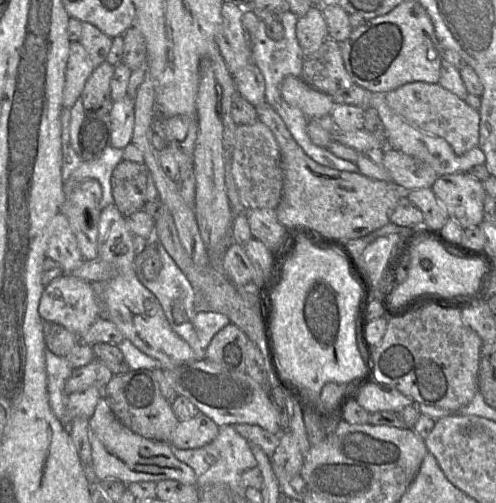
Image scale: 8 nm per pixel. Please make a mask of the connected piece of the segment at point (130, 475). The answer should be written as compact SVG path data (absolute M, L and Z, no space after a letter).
M103 395L89 418L89 441L98 481L118 479L129 484L140 481L177 480L184 484L196 485L194 470L176 458L170 443L144 438L125 427L116 418Z

